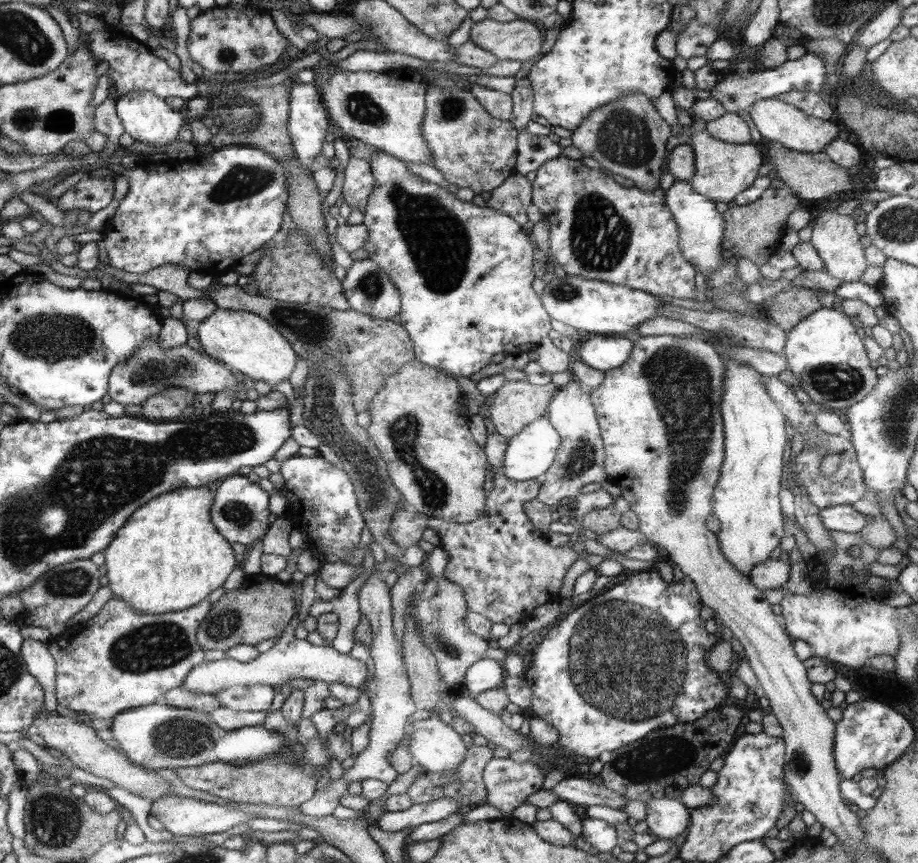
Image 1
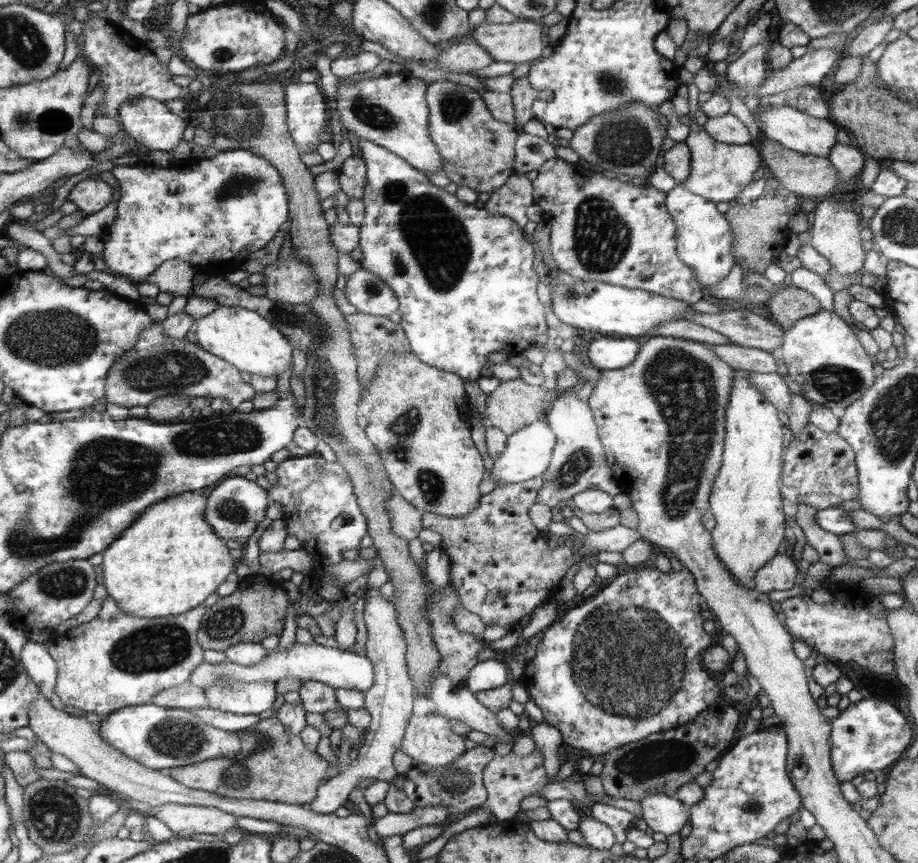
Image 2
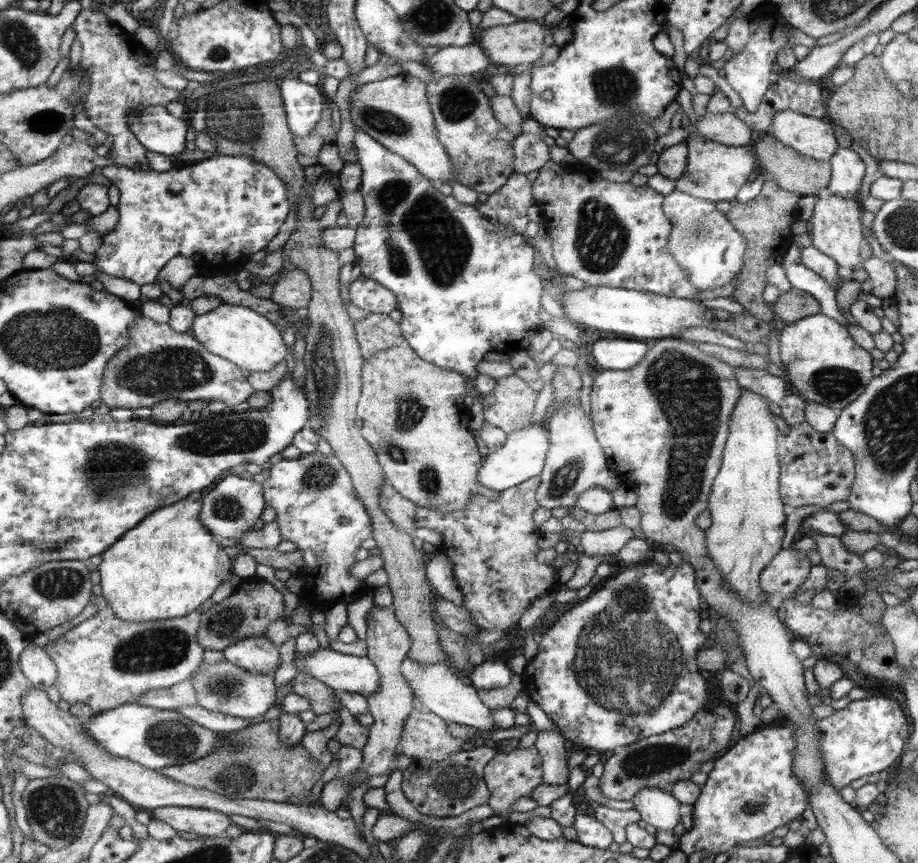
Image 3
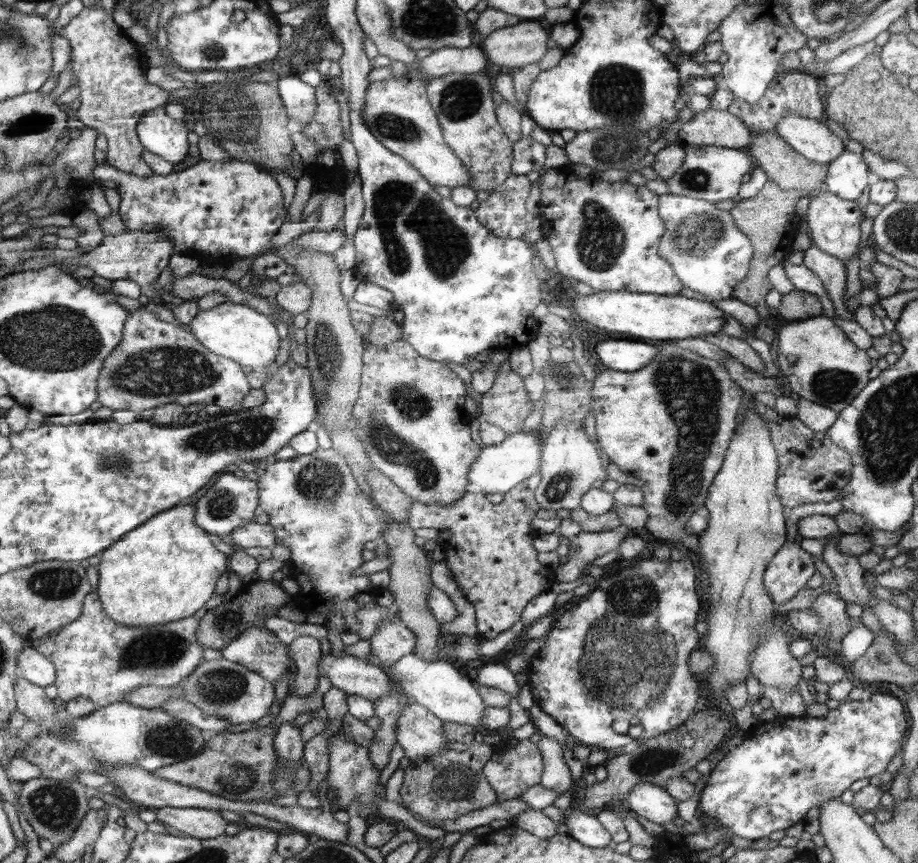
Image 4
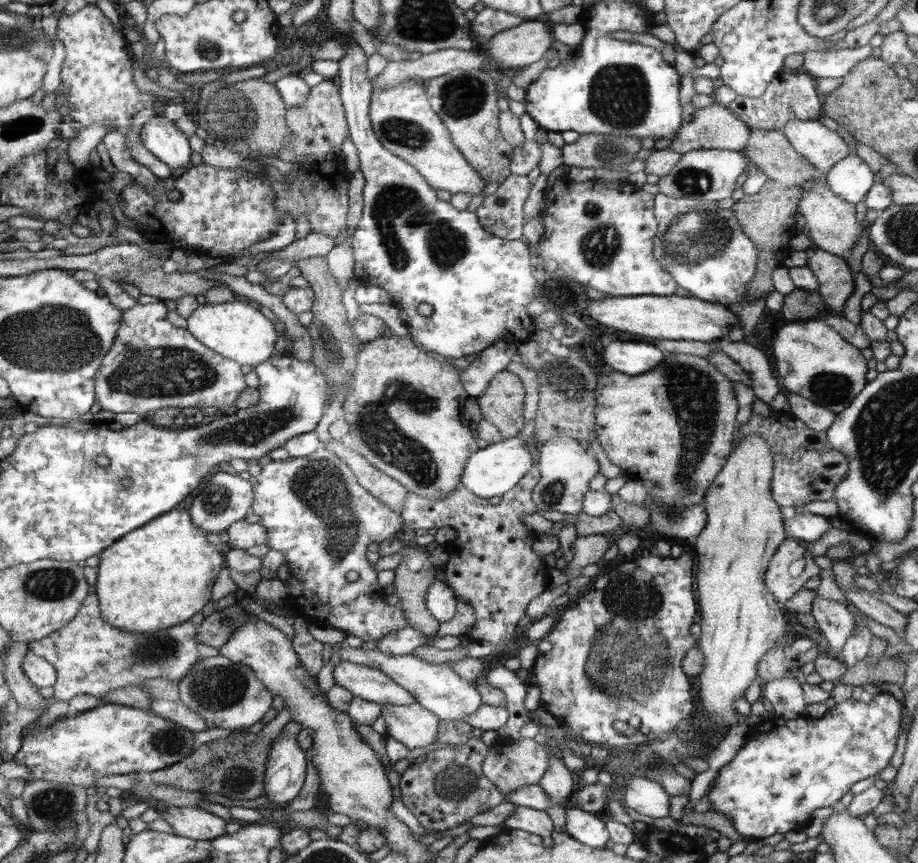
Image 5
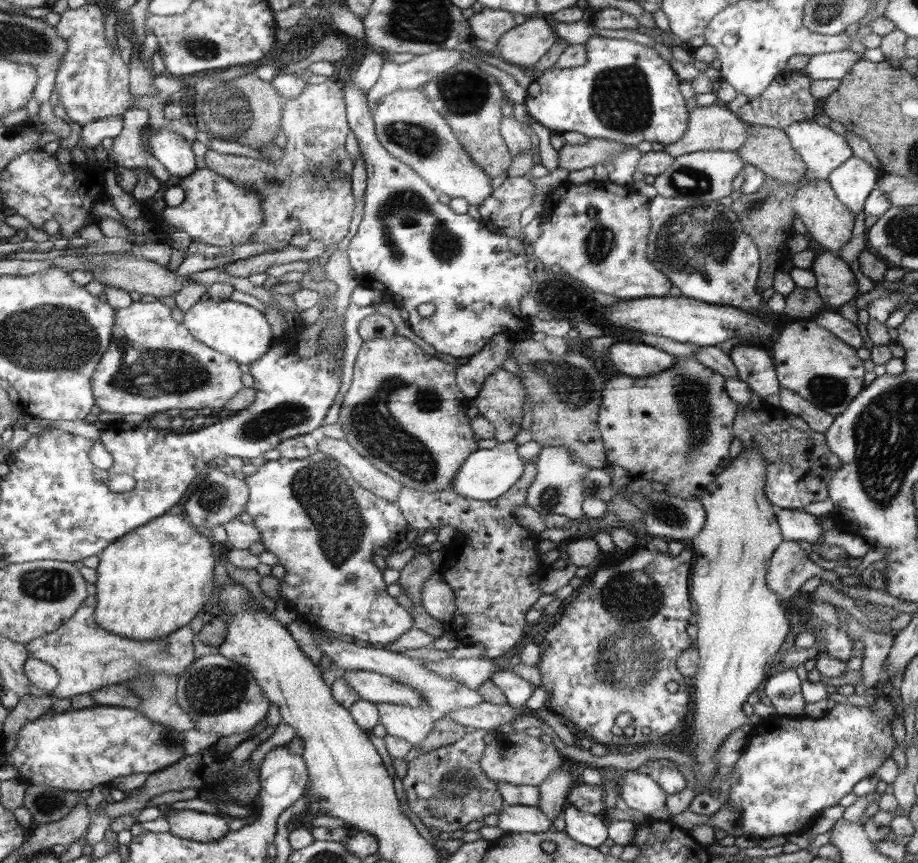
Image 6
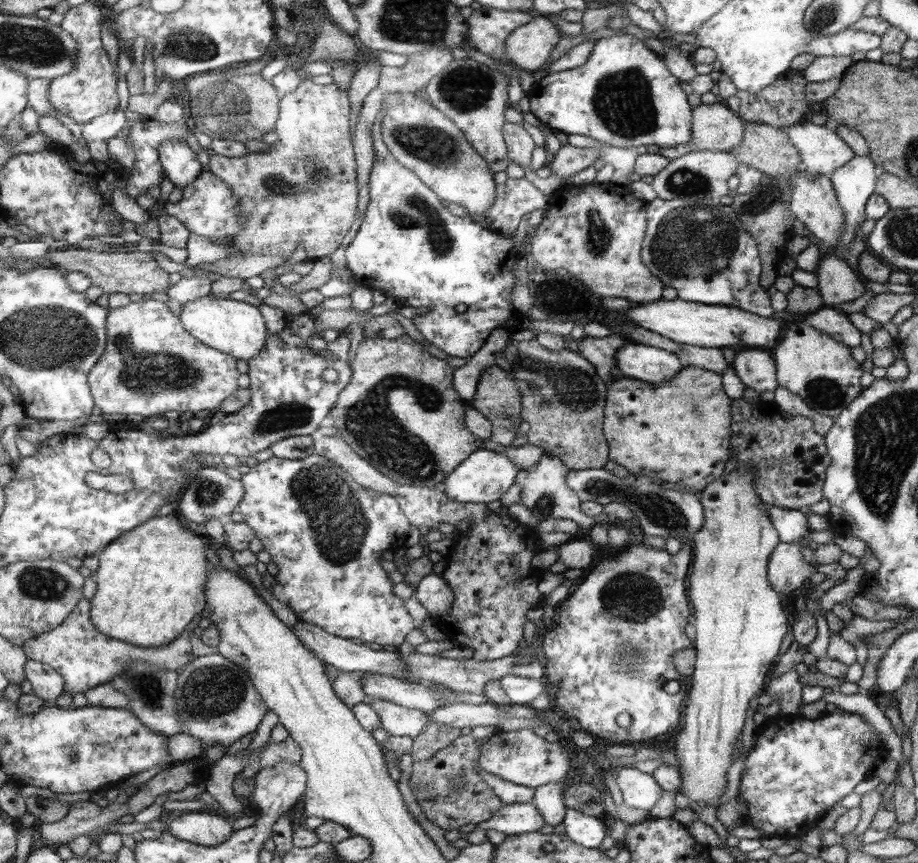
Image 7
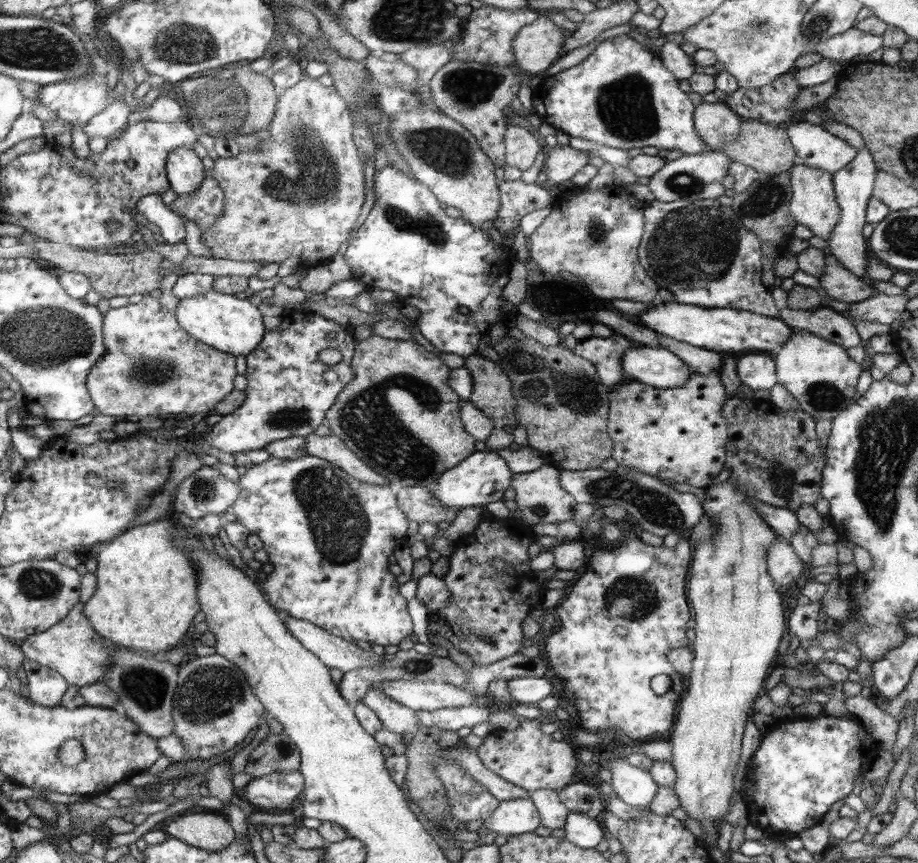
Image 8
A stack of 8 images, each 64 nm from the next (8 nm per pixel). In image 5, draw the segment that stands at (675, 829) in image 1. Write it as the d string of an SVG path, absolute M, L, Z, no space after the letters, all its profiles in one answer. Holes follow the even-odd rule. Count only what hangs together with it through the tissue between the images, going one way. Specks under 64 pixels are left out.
M632 777L622 792L622 804L644 816L664 818L670 816L671 794L656 780Z

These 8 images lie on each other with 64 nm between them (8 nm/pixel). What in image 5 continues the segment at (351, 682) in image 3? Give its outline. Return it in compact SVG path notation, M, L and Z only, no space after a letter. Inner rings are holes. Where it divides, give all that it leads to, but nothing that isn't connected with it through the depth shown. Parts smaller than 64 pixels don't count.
M342 660L333 672L335 684L349 690L355 697L379 705L406 706L415 702L415 696L380 669L368 668L352 660Z

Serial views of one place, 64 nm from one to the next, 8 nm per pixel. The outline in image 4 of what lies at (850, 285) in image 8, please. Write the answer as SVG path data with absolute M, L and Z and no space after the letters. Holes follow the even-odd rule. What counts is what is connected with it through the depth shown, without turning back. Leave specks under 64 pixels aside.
M810 246L804 252L804 265L806 265L820 280L824 282L824 288L828 292L828 298L832 300L836 314L841 319L854 321L847 306L844 305L844 294L846 294L847 269L842 260L820 251L817 246Z

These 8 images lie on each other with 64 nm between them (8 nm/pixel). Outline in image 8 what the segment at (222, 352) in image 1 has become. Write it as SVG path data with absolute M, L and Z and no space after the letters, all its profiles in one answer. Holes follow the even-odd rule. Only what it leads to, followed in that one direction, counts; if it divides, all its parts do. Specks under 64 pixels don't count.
M214 289L179 300L175 316L193 337L204 341L204 344L212 345L212 348L232 353L236 357L252 354L252 351L263 342L263 336L266 334L262 326L262 314L250 302L250 297L240 300L236 298L236 295L218 292Z

